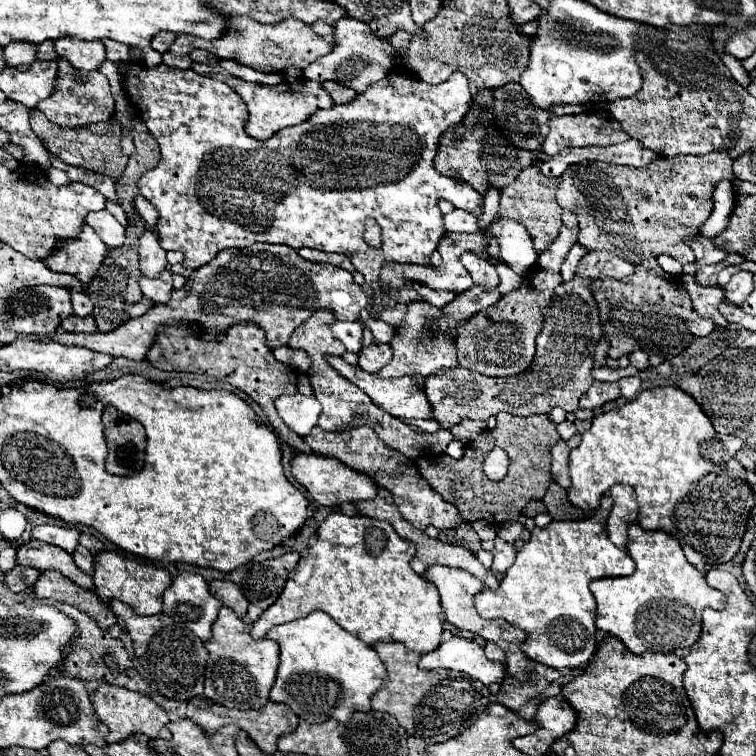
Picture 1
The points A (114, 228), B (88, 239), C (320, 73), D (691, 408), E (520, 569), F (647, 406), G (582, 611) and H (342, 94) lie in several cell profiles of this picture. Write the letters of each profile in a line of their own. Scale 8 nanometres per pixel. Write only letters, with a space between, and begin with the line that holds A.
A
B
C
D F
E G
H

